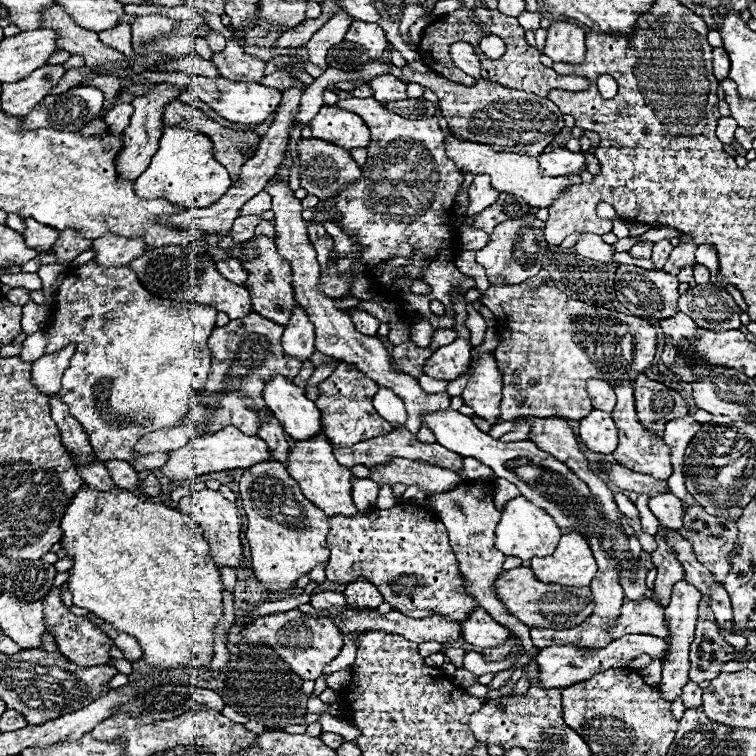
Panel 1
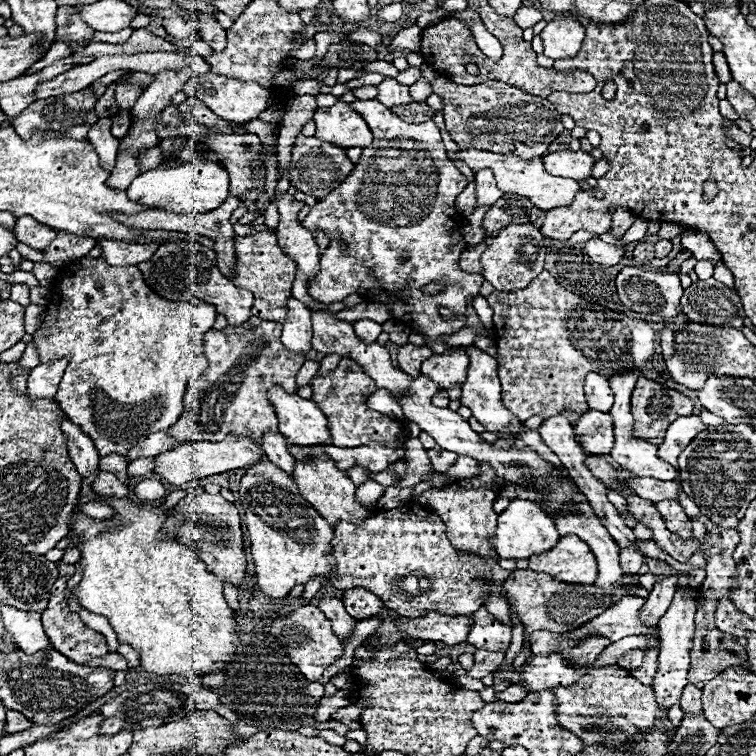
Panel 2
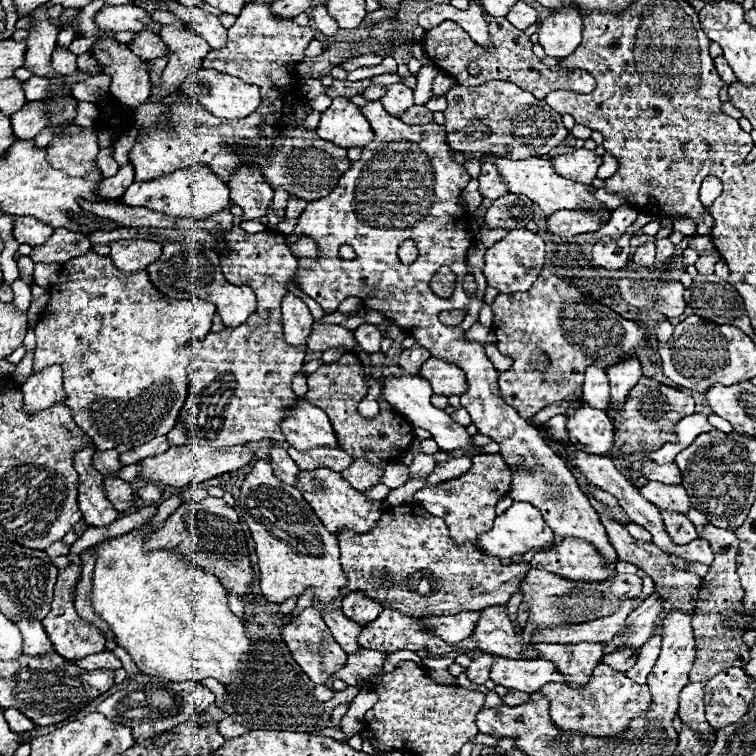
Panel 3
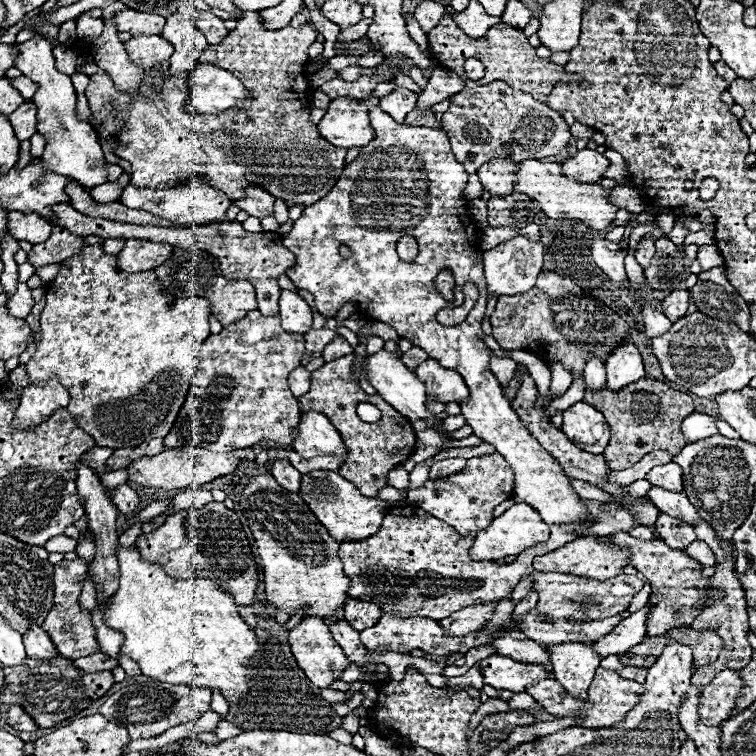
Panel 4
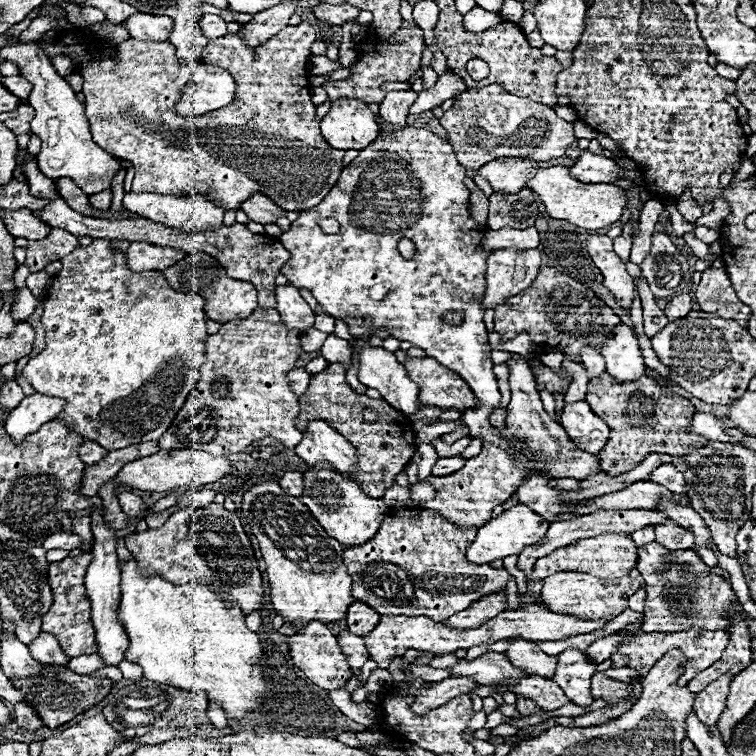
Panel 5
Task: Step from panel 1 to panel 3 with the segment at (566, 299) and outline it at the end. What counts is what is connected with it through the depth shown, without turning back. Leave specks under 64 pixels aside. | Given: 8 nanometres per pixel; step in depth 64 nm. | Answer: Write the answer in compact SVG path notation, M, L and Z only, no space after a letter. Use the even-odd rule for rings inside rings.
M542 270L538 280L526 292L498 294L492 308L494 334L498 338L496 346L504 356L512 358L510 370L500 372L500 394L526 420L542 408L564 402L572 394L582 390L584 372L588 366L600 366L602 370L608 370L610 366L622 362L626 356L638 354L640 350L648 348L648 332L640 322L626 320L608 306L594 302L592 298L578 292L570 282L550 274L550 270Z

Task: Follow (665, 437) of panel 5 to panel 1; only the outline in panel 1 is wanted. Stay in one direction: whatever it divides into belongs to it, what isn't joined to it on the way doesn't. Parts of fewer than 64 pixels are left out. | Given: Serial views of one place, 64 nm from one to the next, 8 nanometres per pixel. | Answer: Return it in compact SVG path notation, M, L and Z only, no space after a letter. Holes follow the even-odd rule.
M646 374L638 376L634 398L642 426L648 426L648 430L656 430L656 434L660 436L664 434L664 422L688 414L688 404L676 390L664 386L662 382L650 380Z

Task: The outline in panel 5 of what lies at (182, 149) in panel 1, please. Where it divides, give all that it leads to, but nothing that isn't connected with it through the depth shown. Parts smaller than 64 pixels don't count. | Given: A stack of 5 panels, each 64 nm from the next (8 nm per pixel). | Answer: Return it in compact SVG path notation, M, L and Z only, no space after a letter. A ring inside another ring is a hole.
M126 192L122 206L126 210L136 210L136 214L144 214L148 220L164 222L164 226L176 226L180 230L196 232L196 230L216 230L222 224L224 208L208 198L208 194L192 192L188 196L170 196L170 194L152 194L152 192Z

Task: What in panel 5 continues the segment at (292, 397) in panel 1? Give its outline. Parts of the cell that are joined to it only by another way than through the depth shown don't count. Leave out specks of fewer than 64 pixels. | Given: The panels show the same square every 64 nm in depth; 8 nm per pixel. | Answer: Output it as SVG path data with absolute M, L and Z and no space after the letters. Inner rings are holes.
M312 420L302 432L302 442L294 448L294 452L306 462L330 462L334 472L344 476L354 472L356 452L348 440L340 436L326 420Z

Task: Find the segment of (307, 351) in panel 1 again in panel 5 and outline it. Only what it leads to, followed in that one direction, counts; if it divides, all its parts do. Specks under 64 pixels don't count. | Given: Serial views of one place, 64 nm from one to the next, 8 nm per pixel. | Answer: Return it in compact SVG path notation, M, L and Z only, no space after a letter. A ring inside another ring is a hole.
M292 284L278 286L276 302L278 302L276 310L280 312L280 316L288 328L296 328L296 330L304 332L306 328L314 326L314 312L304 302L304 298L300 296L296 286L292 286Z

